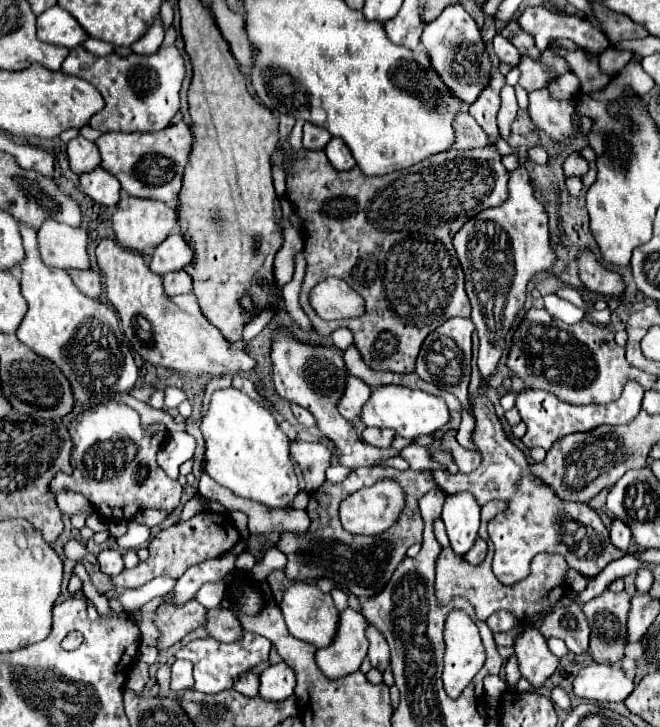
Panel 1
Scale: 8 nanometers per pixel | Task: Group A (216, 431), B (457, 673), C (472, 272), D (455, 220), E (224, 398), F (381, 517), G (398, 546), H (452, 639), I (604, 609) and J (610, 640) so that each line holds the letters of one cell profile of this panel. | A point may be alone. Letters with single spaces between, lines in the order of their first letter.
A E
B H
C
D
F
G
I J

